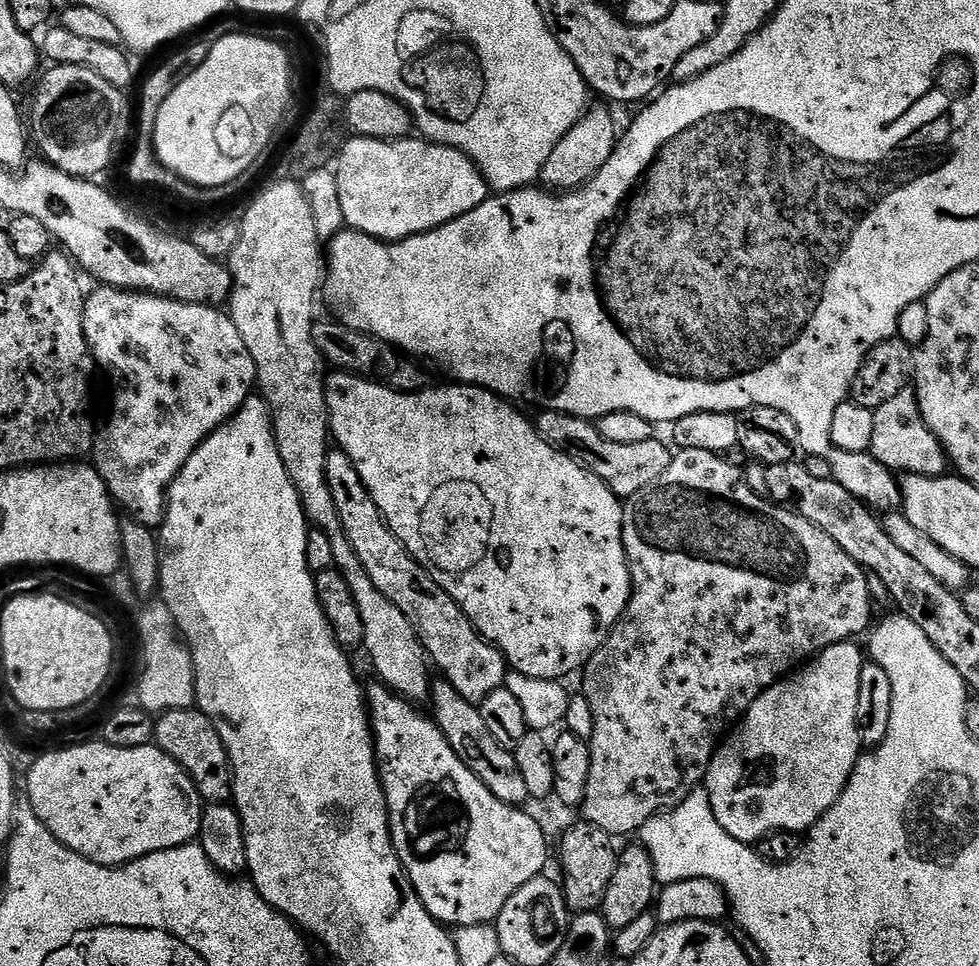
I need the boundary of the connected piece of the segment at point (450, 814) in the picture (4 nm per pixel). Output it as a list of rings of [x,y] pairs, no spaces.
[[[379,682],[373,684],[372,689],[370,687],[367,689],[366,703],[372,726],[372,743],[376,745],[376,769],[380,772],[382,790],[386,794],[392,845],[402,862],[404,873],[410,878],[418,898],[424,903],[428,913],[441,924],[451,926],[453,929],[492,924],[498,918],[498,914],[502,914],[502,906],[506,906],[506,902],[510,902],[510,894],[514,894],[514,890],[522,890],[522,886],[526,886],[526,882],[530,882],[535,876],[539,876],[545,871],[544,867],[548,864],[548,840],[544,837],[544,828],[530,813],[524,812],[528,810],[494,798],[494,794],[490,794],[490,790],[486,790],[484,783],[468,769],[466,762],[462,762],[462,758],[458,758],[458,754],[454,754],[450,742],[446,742],[442,730],[436,725],[431,715],[424,713],[423,716],[416,709],[419,707],[415,703],[405,700],[402,696],[397,696],[392,689],[384,687],[383,684]]]

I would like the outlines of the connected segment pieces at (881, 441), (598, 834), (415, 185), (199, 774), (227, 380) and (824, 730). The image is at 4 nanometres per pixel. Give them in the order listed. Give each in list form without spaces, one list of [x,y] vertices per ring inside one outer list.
[[[911,387],[903,388],[890,398],[890,402],[882,402],[882,406],[874,409],[874,442],[870,456],[894,474],[943,476],[950,468],[944,448],[922,418],[922,410]]]
[[[587,822],[572,824],[560,840],[560,872],[564,875],[562,887],[564,901],[568,903],[569,913],[595,912],[606,898],[606,886],[614,878],[618,859],[617,841],[606,830]]]
[[[352,136],[343,141],[338,153],[338,159],[334,164],[334,171],[337,178],[338,197],[342,204],[342,214],[344,215],[345,225],[347,225],[351,231],[364,232],[368,236],[372,236],[375,240],[383,240],[385,242],[404,240],[408,236],[417,236],[423,232],[434,230],[443,224],[448,224],[454,218],[458,218],[462,214],[470,214],[470,210],[482,206],[482,202],[487,200],[490,195],[490,189],[488,183],[484,180],[484,175],[476,169],[476,163],[474,163],[462,149],[451,148],[445,144],[434,144],[423,138],[375,140],[374,138],[366,138],[365,136]]]
[[[195,707],[165,712],[156,720],[156,747],[161,748],[194,782],[201,801],[208,804],[223,804],[232,800],[232,767],[226,754],[226,746],[218,730],[206,713]]]
[[[96,286],[87,293],[84,301],[84,333],[88,349],[96,360],[96,367],[108,379],[108,388],[112,397],[108,400],[108,417],[103,417],[99,425],[96,440],[90,453],[91,463],[97,474],[103,478],[108,487],[108,494],[121,509],[128,511],[131,519],[137,520],[142,526],[156,530],[164,522],[164,510],[168,502],[168,487],[174,478],[186,466],[190,454],[198,450],[198,446],[211,432],[223,426],[236,411],[253,395],[256,388],[256,363],[250,358],[250,350],[246,350],[246,342],[242,342],[242,334],[238,334],[238,326],[234,326],[231,315],[216,306],[206,304],[187,304],[181,300],[172,300],[168,296],[154,296],[151,292],[129,292],[127,288],[110,288]]]
[[[849,642],[821,648],[795,674],[789,675],[787,678],[779,680],[774,686],[767,688],[752,703],[748,713],[727,733],[723,743],[717,747],[715,754],[712,755],[708,772],[704,776],[703,787],[708,790],[708,805],[714,810],[714,818],[718,818],[718,826],[722,826],[722,830],[726,830],[726,834],[730,834],[730,838],[743,844],[755,845],[764,837],[769,836],[771,832],[804,834],[816,825],[818,818],[822,818],[822,814],[826,814],[826,810],[830,810],[830,806],[834,806],[834,802],[838,802],[842,790],[848,785],[848,779],[854,766],[860,761],[862,755],[860,731],[858,730],[858,678],[862,674],[866,656],[861,645],[859,648],[856,644],[859,643]]]

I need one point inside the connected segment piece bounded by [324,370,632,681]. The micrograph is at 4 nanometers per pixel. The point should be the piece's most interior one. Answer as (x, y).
(528, 543)

